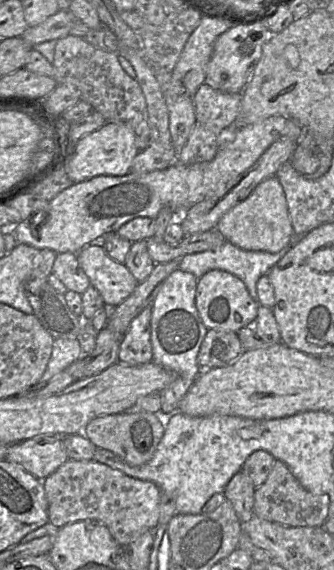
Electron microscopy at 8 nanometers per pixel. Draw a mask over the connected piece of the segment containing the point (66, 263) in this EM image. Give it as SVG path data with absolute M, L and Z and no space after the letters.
M64 252L57 254L53 263L52 273L68 290L79 294L82 294L91 285L75 253Z

